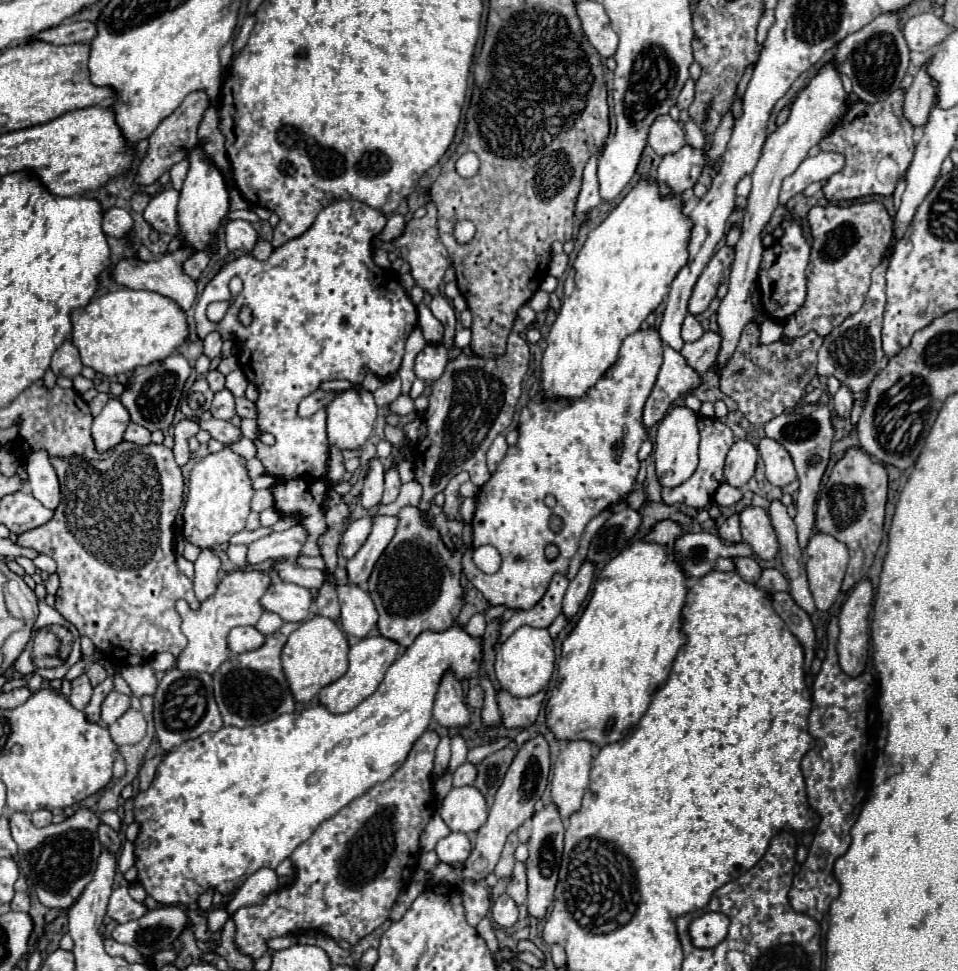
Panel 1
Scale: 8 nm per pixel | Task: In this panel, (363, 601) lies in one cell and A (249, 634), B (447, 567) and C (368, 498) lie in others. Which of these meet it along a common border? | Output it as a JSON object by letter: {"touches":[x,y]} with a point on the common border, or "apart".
{"A":"apart","B":{"touches":[373,604]},"C":"apart"}

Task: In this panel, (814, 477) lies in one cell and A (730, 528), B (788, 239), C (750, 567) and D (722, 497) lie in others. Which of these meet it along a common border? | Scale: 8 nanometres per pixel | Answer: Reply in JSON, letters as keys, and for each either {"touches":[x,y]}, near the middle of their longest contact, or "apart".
{"A":"apart","B":"apart","C":"apart","D":"apart"}

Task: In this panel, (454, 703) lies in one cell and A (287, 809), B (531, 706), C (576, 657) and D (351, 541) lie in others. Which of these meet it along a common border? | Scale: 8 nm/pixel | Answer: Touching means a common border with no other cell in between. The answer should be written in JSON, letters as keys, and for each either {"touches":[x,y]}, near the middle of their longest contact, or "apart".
{"A":{"touches":[439,685]},"B":"apart","C":"apart","D":"apart"}

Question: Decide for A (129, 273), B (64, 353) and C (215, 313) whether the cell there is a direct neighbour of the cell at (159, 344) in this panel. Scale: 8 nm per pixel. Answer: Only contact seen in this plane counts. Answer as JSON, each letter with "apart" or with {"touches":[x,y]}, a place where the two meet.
{"A":{"touches":[157,293]},"B":{"touches":[78,351]},"C":"apart"}

